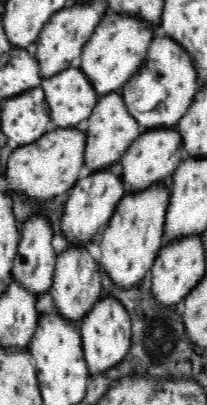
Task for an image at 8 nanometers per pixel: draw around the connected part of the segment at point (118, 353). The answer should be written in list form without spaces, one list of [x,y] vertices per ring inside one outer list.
[[[102,296],[91,313],[83,318],[82,324],[77,328],[80,333],[81,347],[84,355],[84,362],[88,367],[90,377],[104,374],[112,368],[116,368],[130,352],[132,340],[132,329],[130,317],[116,300]]]

